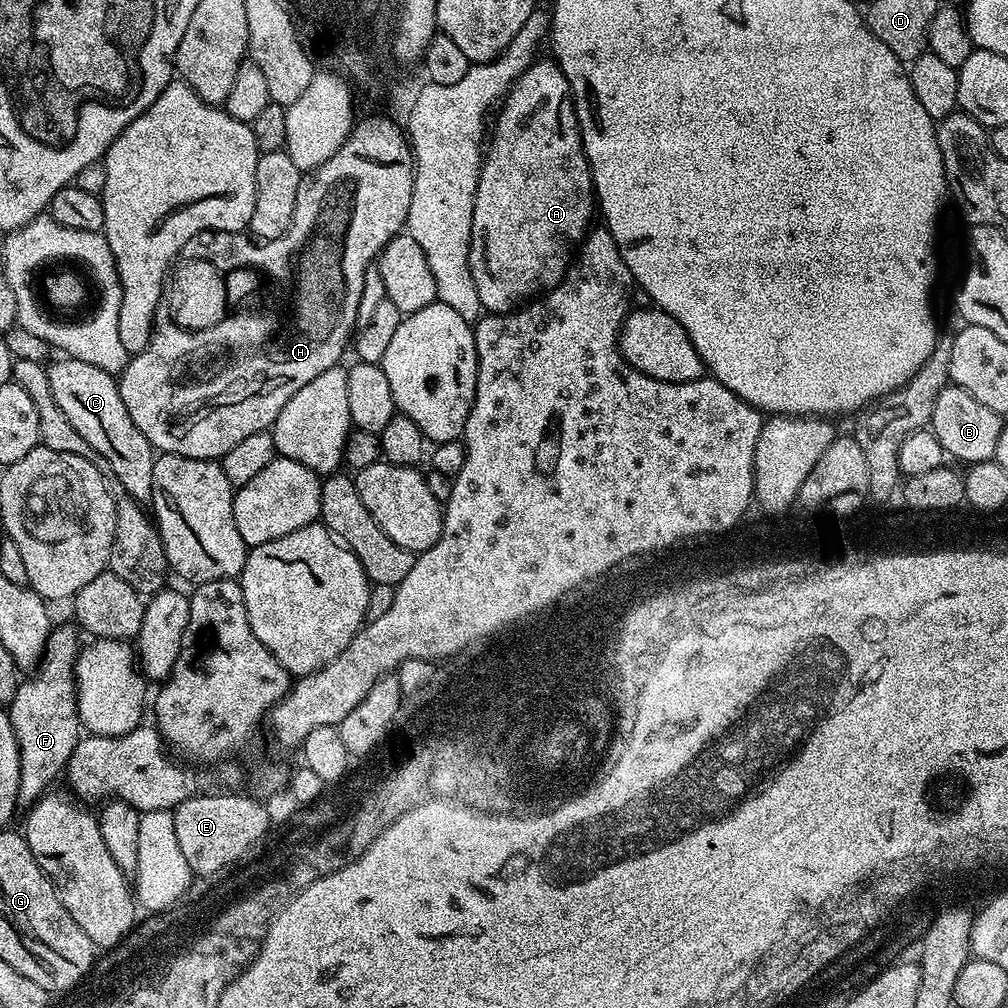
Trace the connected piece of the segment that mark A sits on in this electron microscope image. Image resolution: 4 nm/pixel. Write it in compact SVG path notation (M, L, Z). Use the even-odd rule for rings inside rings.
M537 58L532 61L532 64L526 71L523 72L517 78L517 80L510 85L508 95L504 97L502 103L499 105L500 113L496 116L496 129L491 129L490 140L492 136L492 145L487 145L486 151L482 156L482 163L480 165L480 177L478 178L478 190L474 194L474 222L472 223L472 241L470 242L470 274L474 274L474 290L478 290L478 302L480 303L481 309L488 314L503 314L511 312L523 305L525 302L531 301L533 298L539 297L541 294L548 291L550 288L555 288L559 284L560 279L568 272L568 266L574 259L574 253L577 251L578 245L583 241L584 237L588 235L590 231L590 225L593 223L592 212L594 216L594 209L597 207L598 201L594 195L594 189L592 187L592 171L588 165L588 159L584 153L584 143L582 142L582 134L580 133L580 123L576 117L576 105L572 102L572 91L570 90L570 82L566 78L566 74L562 74L560 65L556 63L555 59Z

